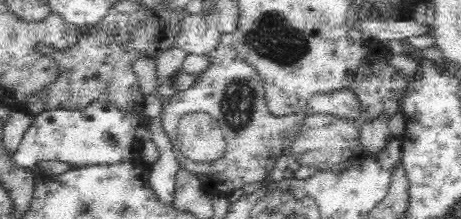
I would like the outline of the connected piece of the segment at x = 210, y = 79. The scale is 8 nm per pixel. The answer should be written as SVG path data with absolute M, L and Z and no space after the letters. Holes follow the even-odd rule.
M220 43L217 50L207 56L211 58L211 64L197 76L195 84L185 92L175 93L170 102L163 106L161 126L180 166L191 171L200 180L201 188L207 194L224 196L247 184L265 180L273 172L279 158L295 160L291 148L309 112L301 110L293 114L274 115L269 111L260 75L255 68L236 56L232 46ZM199 111L209 113L217 119L227 141L224 156L210 163L196 163L184 158L177 144L176 130L181 119L189 113Z

